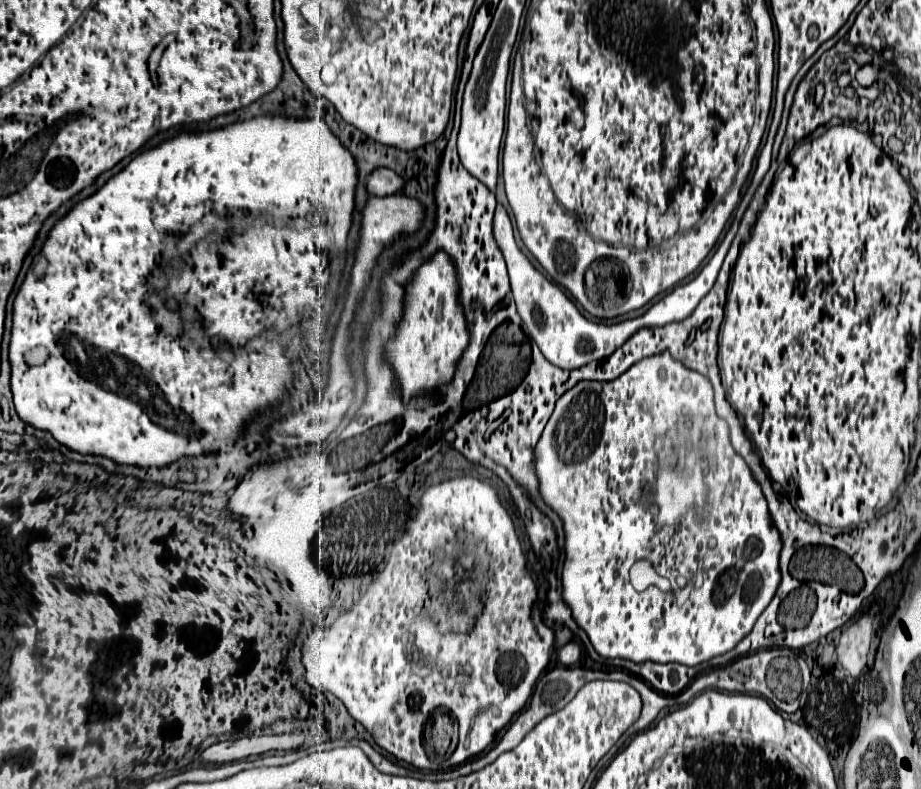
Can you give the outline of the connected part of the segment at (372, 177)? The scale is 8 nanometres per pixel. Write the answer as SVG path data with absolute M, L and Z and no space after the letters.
M379 167L379 169L373 169L367 177L367 191L371 195L393 195L397 193L401 187L403 187L403 179L391 171L391 169L385 169L385 167Z

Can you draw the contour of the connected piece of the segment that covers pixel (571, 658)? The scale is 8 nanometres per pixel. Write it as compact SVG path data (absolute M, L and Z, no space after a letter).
M567 643L567 645L563 645L563 647L559 649L559 653L557 653L557 657L559 657L559 661L561 661L563 665L573 665L573 663L579 659L579 655L581 655L581 649L579 649L577 643Z

